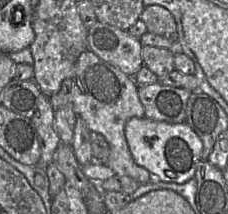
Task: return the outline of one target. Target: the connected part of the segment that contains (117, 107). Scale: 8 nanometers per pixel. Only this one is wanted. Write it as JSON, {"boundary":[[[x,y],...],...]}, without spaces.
{"boundary":[[[88,49],[79,56],[75,65],[71,106],[89,130],[101,134],[109,144],[110,156],[105,165],[119,176],[128,176],[140,184],[147,184],[151,180],[151,173],[134,162],[124,130],[129,119],[145,117],[138,87],[133,77],[129,77]]]}

